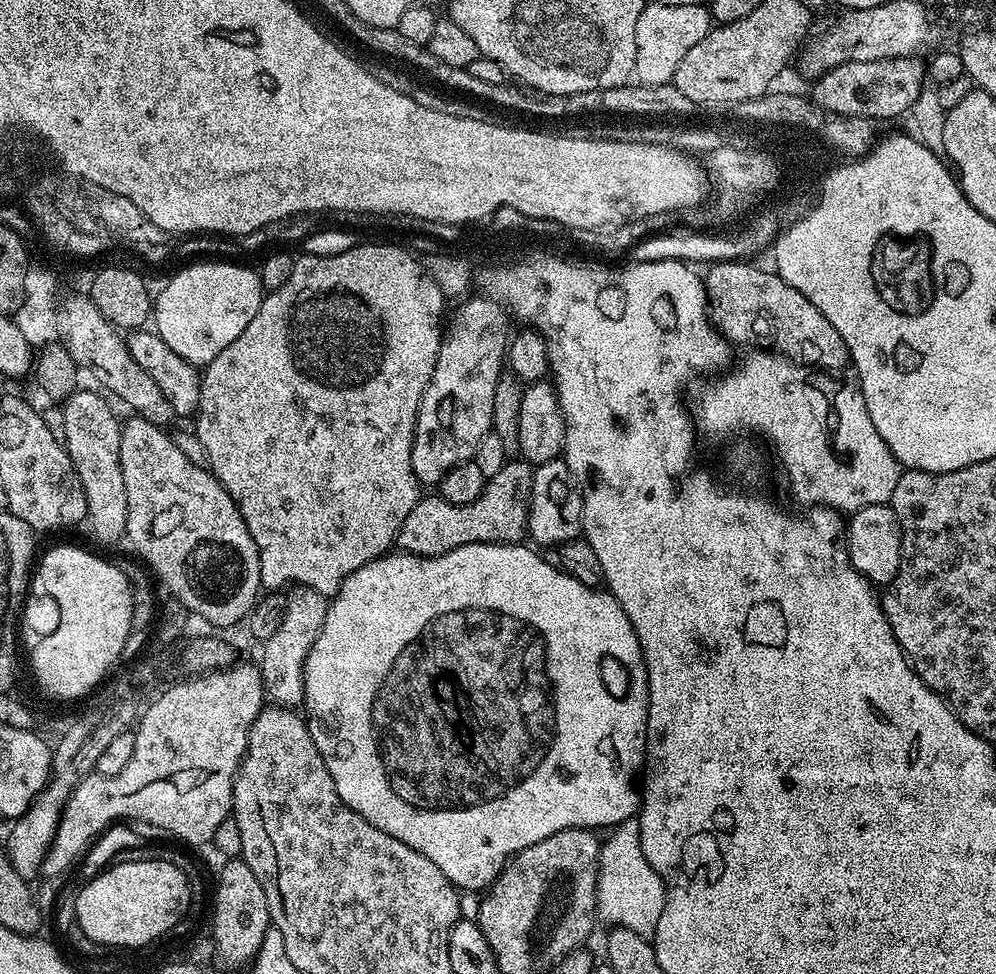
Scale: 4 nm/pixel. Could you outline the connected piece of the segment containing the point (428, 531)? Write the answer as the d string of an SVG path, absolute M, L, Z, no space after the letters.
M523 458L509 459L508 464L498 470L498 474L487 477L482 494L474 498L474 502L455 504L446 502L440 495L421 495L416 501L414 510L406 514L406 522L402 522L400 533L396 536L395 547L412 556L441 556L450 550L458 550L458 546L471 544L519 544L528 536L528 515L532 501L532 474L534 468Z

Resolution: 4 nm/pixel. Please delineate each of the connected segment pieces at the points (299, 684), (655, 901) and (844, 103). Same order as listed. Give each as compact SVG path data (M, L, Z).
M303 586L293 587L287 597L282 626L278 626L273 636L263 641L264 653L258 659L258 667L260 677L264 679L267 699L273 705L296 710L304 702L304 663L310 654L310 646L314 646L314 638L318 638L322 630L322 622L326 622L330 600L318 594L318 590Z
M637 817L623 820L607 836L600 847L597 917L608 926L634 930L640 937L651 939L665 908L667 887L642 854L640 821Z
M910 56L878 62L846 62L821 76L813 88L816 89L810 92L811 99L835 116L868 116L881 122L903 112L904 115L911 113L918 94L925 91L926 68L919 59Z

